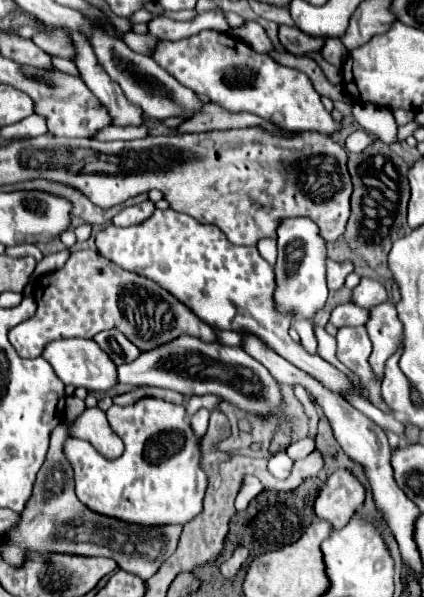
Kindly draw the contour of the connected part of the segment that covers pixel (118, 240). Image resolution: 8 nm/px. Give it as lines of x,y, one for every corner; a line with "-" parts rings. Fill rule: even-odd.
156,209
152,217
130,227
116,227
110,223
96,235
96,247
98,253
108,261
144,275
166,291
174,293
176,299
188,305
198,319
210,327
220,331
256,333
256,337
260,337
270,349
322,381
334,393
340,393
342,389
352,391
348,379
334,365
326,363
320,355
306,353
300,343
290,339
288,329
294,317
276,313
276,301
272,301
276,277
256,247
230,245
220,227
202,225
190,215
174,209
-
248,317
252,317
252,321
248,321

